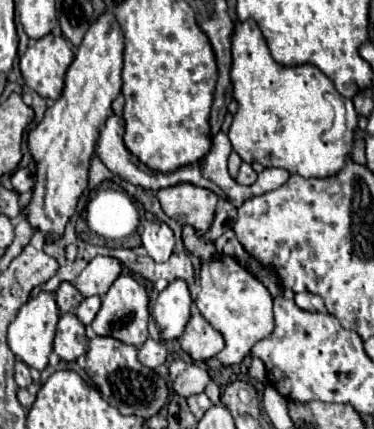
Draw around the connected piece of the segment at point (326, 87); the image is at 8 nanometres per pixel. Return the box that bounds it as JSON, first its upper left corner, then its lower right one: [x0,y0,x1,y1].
[228,20,358,178]

